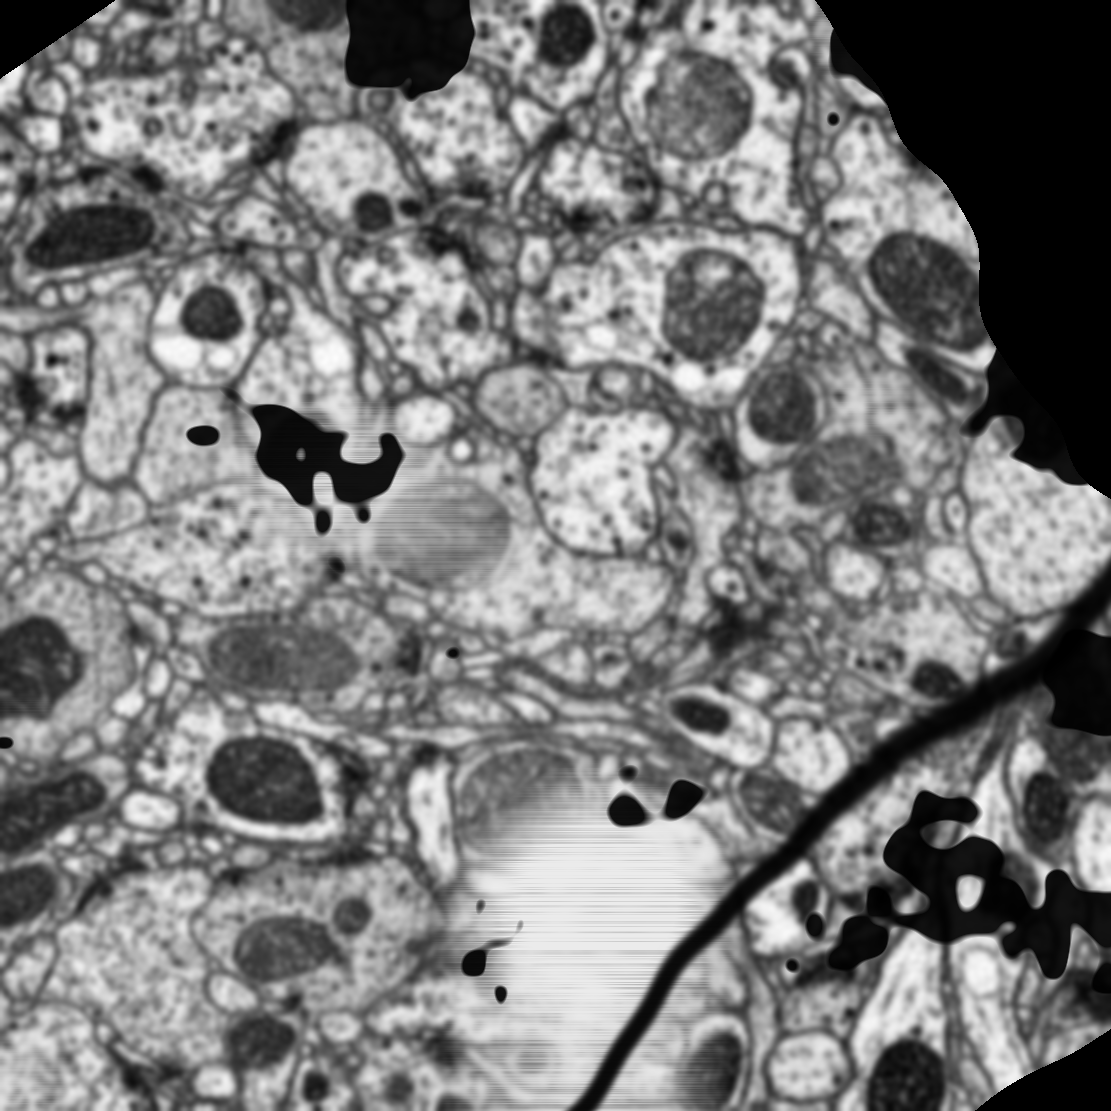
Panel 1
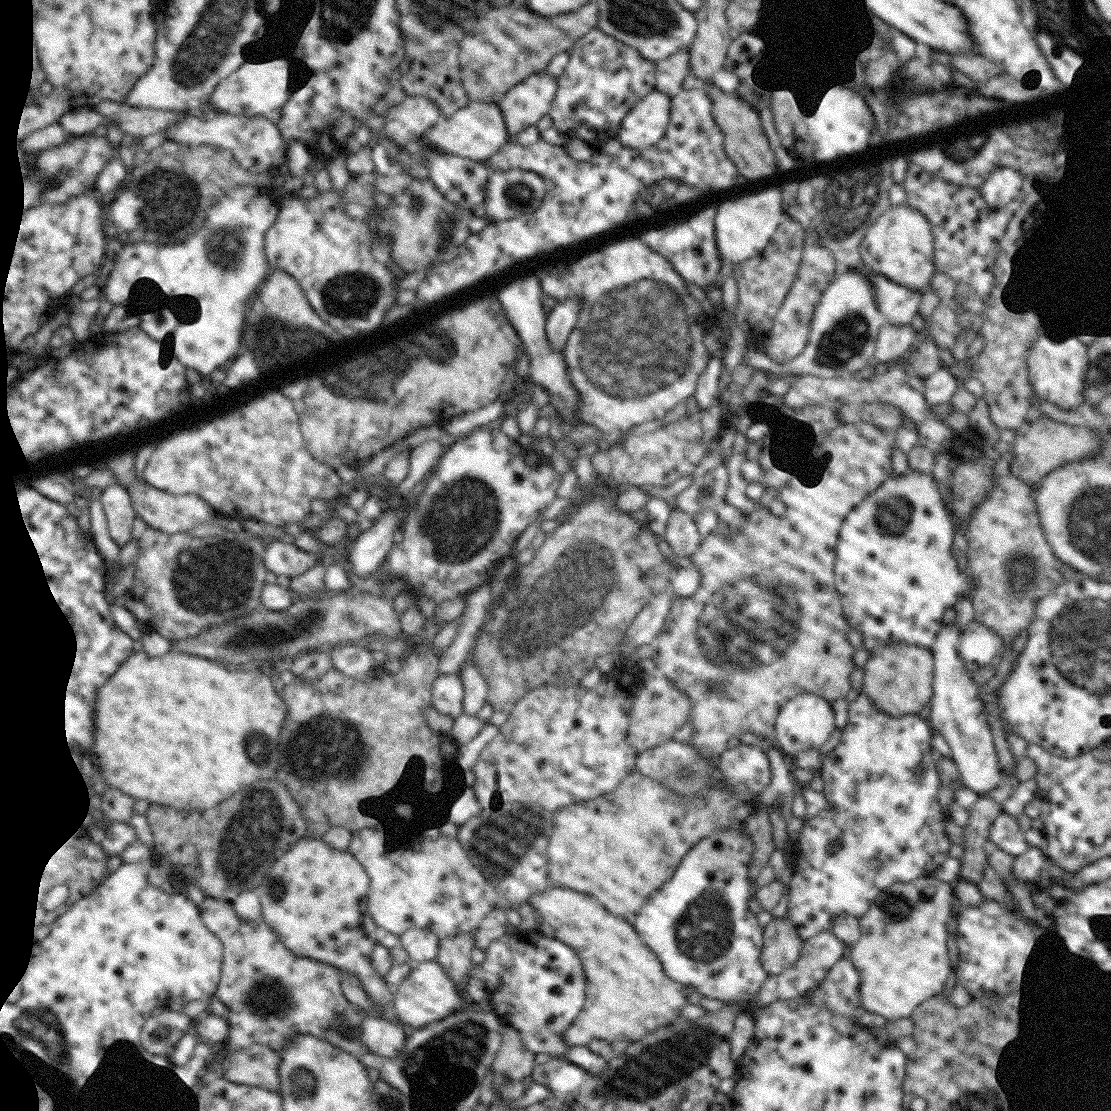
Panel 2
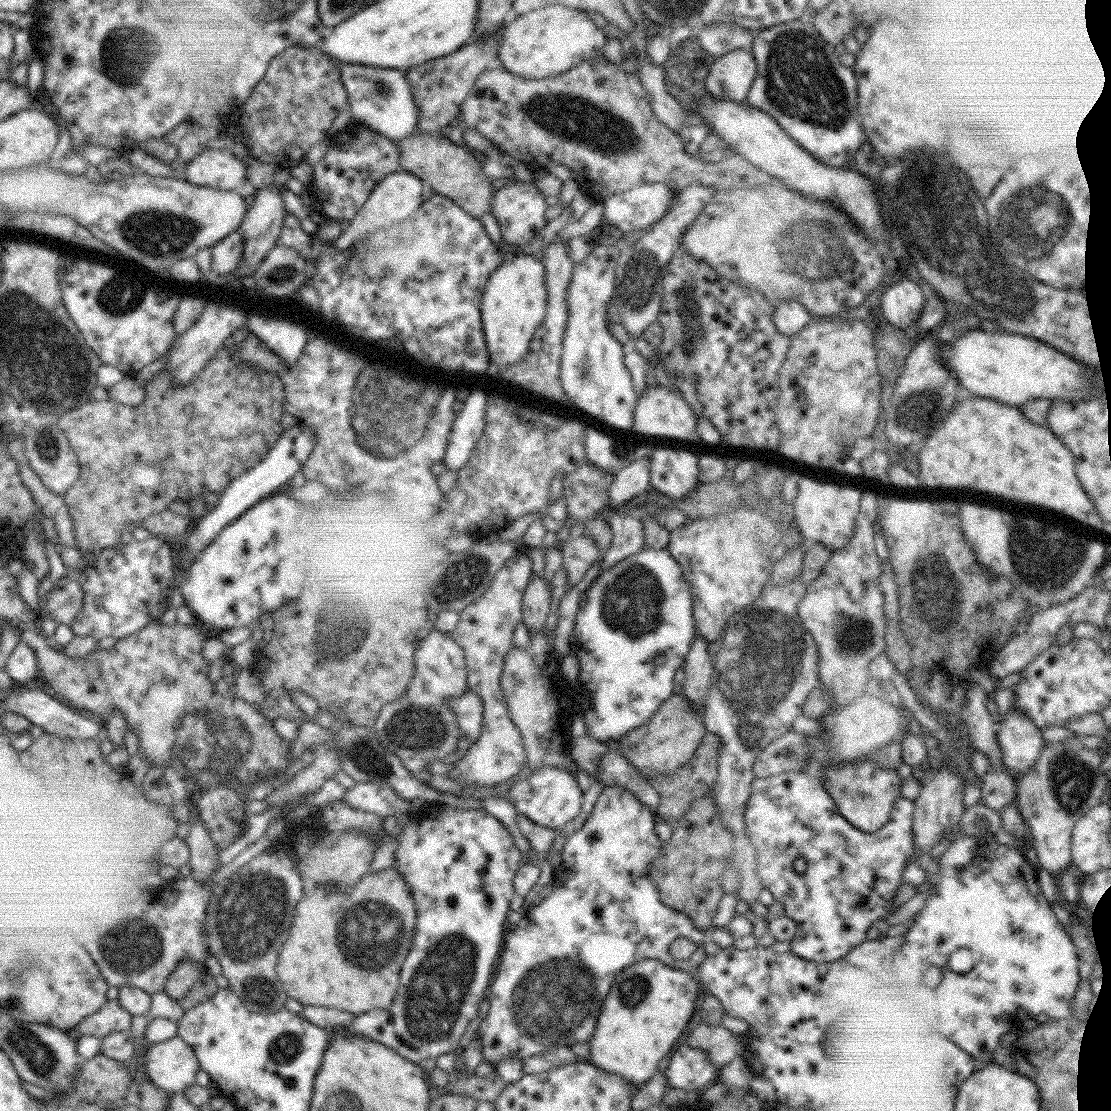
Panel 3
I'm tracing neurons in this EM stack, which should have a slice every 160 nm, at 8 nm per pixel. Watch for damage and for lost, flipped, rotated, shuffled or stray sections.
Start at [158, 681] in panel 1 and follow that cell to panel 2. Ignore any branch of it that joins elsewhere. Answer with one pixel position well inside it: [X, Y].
[446, 696]

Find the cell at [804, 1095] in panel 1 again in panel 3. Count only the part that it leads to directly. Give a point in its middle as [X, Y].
[548, 41]

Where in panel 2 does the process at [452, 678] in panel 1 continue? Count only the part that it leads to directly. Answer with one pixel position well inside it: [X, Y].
[681, 536]

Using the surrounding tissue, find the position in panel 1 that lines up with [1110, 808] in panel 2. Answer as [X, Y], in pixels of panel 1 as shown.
[614, 169]

